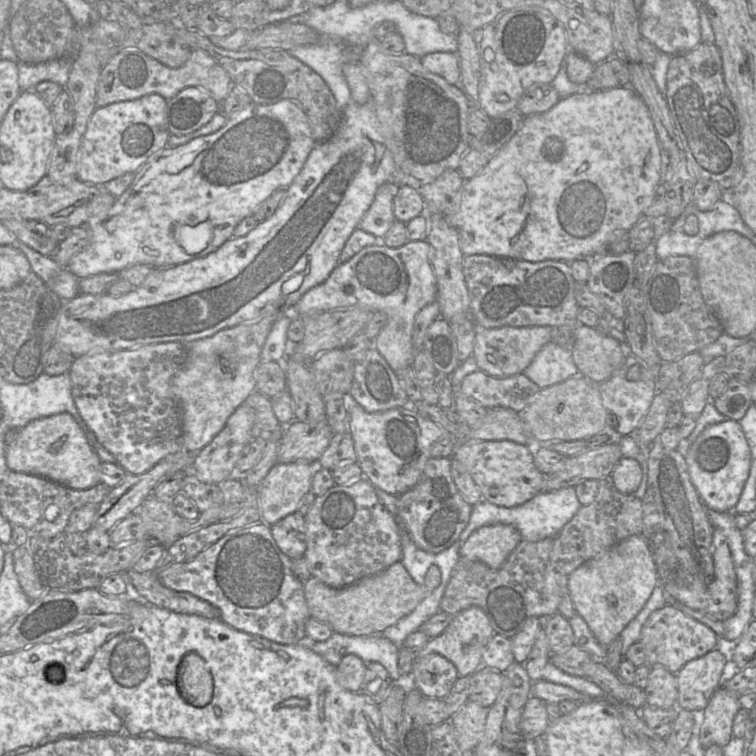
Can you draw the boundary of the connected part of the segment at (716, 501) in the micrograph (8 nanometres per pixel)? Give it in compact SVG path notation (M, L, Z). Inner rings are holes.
M739 421L710 425L689 447L682 449L691 481L703 504L717 512L733 512L751 467L751 450Z

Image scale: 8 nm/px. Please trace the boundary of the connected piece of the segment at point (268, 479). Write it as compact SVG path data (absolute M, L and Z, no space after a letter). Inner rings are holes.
M307 462L276 463L258 486L260 522L273 525L298 510L303 496L310 491L311 480L317 464Z

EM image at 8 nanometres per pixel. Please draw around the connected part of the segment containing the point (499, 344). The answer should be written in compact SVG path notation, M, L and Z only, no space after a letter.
M550 326L478 328L475 336L473 356L479 370L496 378L521 374L532 362L541 348L551 342Z

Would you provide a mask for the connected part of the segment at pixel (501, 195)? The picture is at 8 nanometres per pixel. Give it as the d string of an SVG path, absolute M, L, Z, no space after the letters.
M630 86L601 91L582 90L560 98L546 112L525 116L518 131L490 157L485 167L471 179L465 180L459 209L444 216L458 232L459 247L464 256L483 254L529 262L559 260L570 263L576 259L592 257L603 245L613 242L633 227L653 200L661 170L661 148L649 110L642 98Z

